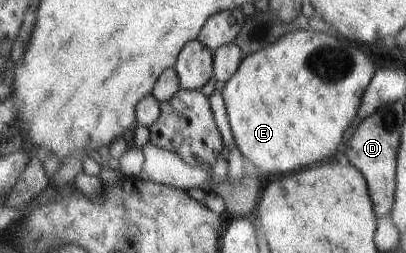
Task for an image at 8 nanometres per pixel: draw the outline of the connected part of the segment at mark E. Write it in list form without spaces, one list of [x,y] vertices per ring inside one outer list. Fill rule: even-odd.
[[[311,28],[308,30],[294,29],[287,35],[284,35],[277,43],[254,53],[253,55],[246,56],[243,65],[239,71],[226,83],[224,89],[224,96],[229,112],[229,121],[234,133],[234,137],[240,151],[243,153],[247,162],[255,165],[257,168],[263,170],[269,175],[283,175],[283,173],[293,173],[310,168],[325,161],[330,161],[335,157],[335,154],[343,146],[343,139],[345,138],[345,131],[355,123],[358,111],[361,109],[362,97],[366,91],[366,87],[373,81],[375,63],[371,61],[371,57],[367,53],[363,53],[361,49],[357,49],[355,45],[341,41],[341,39],[333,37],[330,32],[319,33],[313,31]]]

